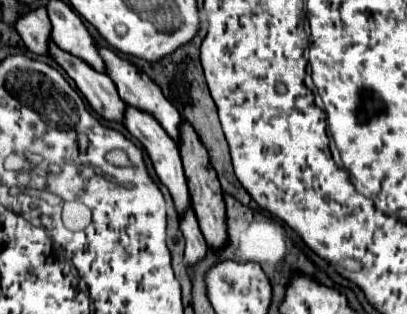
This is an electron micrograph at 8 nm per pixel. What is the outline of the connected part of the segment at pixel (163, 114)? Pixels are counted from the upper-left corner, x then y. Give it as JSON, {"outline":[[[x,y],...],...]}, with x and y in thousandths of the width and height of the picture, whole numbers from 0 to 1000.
{"outline":[[[241,143],[241,169],[246,169],[251,194],[260,194],[260,239],[275,245],[275,258],[280,258],[280,271],[285,271],[285,283],[290,283],[290,303],[295,303],[314,334],[329,334],[329,341],[339,341],[339,347],[349,347],[349,354],[378,366],[378,373],[388,379],[388,392],[408,411],[408,424],[413,424],[428,449],[437,449],[437,398],[442,398],[447,373],[442,373],[442,360],[428,347],[428,334],[398,303],[398,290],[388,283],[388,271],[378,271],[378,258],[369,258],[369,245],[364,245],[359,232],[349,232],[329,201],[319,201],[314,188],[305,188],[300,175],[290,175],[285,162],[256,156],[256,150]]]}

